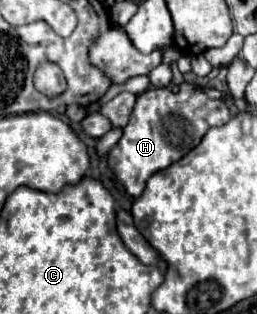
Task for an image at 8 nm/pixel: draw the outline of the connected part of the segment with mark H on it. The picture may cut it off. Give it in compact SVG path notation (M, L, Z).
M187 81L181 83L181 91L177 95L169 89L147 89L137 97L133 115L123 129L123 137L111 149L109 165L125 185L127 193L139 197L153 173L169 167L197 147L209 125L225 125L229 119L231 111L223 99L213 99L203 93L201 87Z

